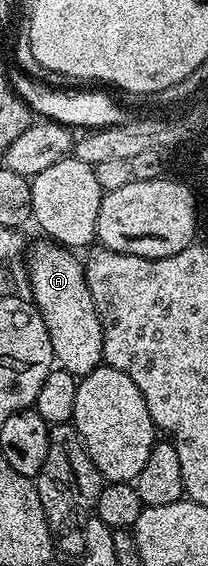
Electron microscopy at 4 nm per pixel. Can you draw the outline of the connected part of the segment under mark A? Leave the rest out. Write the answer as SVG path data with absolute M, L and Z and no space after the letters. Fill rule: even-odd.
M40 240L28 247L29 258L29 290L31 301L37 307L47 324L47 332L51 336L51 348L56 365L62 370L71 372L78 378L90 374L103 362L103 328L95 308L95 300L91 296L91 288L85 279L85 268L80 257L76 258L72 249L59 246L52 240Z

